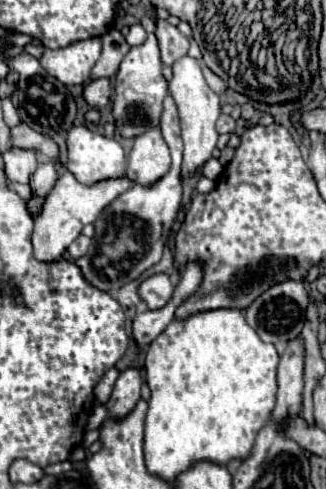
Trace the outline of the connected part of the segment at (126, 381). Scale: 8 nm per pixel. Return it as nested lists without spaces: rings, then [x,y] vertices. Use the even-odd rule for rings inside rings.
[[[128,367],[120,373],[120,377],[114,385],[114,391],[112,391],[112,395],[106,403],[110,417],[120,419],[120,417],[128,415],[134,409],[134,405],[140,399],[140,385],[142,385],[140,369]]]

